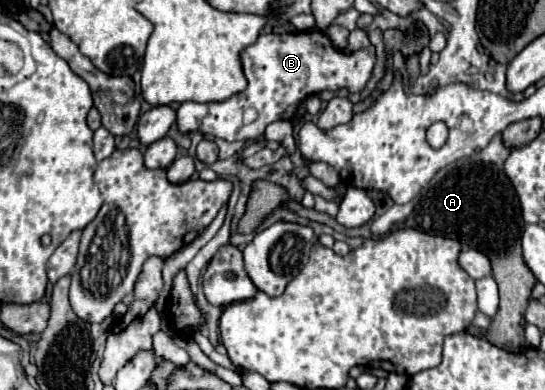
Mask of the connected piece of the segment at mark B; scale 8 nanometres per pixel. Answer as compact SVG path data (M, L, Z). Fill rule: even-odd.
M309 30L297 34L261 34L257 42L239 54L239 60L247 78L247 88L225 102L183 102L177 110L177 126L181 132L201 132L229 142L259 140L271 122L293 120L307 96L341 88L361 92L373 74L377 54L375 46L347 54L337 50L325 32ZM247 110L255 110L255 120L245 122Z

